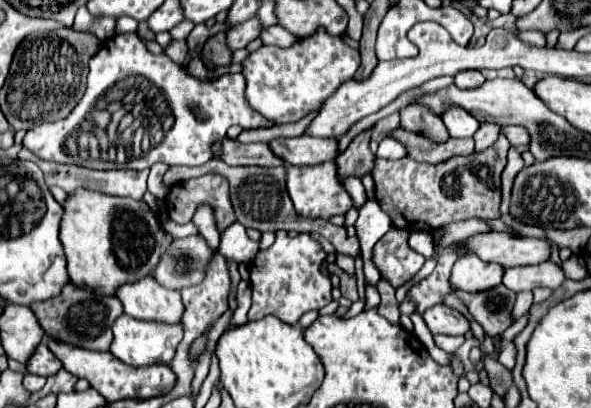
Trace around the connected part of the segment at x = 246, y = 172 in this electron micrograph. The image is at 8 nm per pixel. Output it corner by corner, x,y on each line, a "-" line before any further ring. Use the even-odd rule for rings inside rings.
213,157
211,161
207,161
207,165
201,165
201,167
169,167
163,177
163,185
169,189
179,181
185,181
185,179
191,179
197,175
205,175
205,173
223,175
231,183
231,203
233,203
235,217
241,225
257,229
257,231
273,231
273,233
279,229
299,231
299,233
319,233
333,243
337,253
349,255
349,257
361,255
357,237
349,237
345,227
331,225
328,220
309,221
295,213
291,199
287,195
287,189
285,189
285,167
231,167
223,161
219,161
217,157

